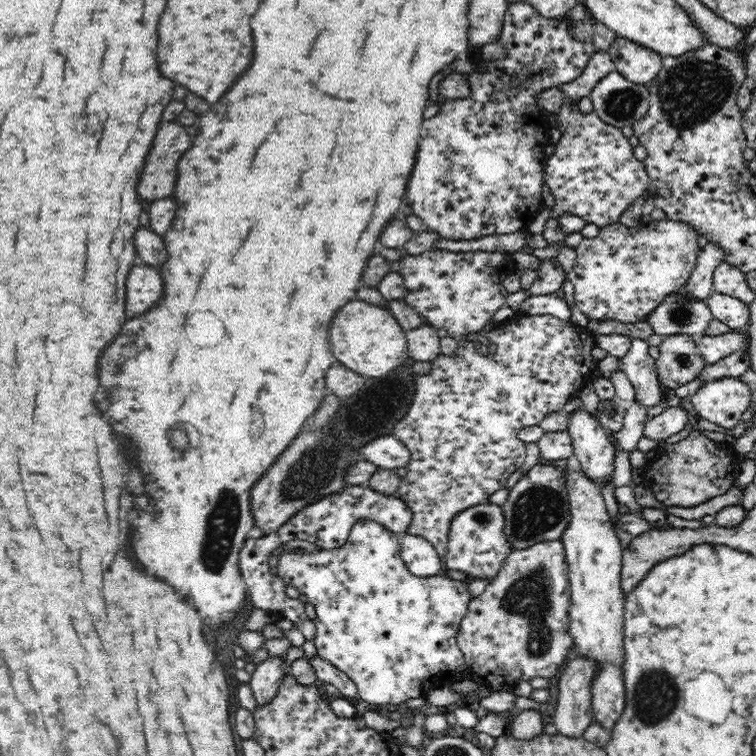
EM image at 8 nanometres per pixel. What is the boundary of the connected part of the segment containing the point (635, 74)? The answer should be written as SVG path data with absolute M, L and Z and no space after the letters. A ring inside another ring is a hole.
M618 36L611 47L608 54L616 71L630 82L648 85L662 69L663 58L660 55L631 40Z

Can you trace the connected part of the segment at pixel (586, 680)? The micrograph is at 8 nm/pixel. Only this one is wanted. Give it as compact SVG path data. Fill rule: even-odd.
M579 654L566 664L564 672L558 678L558 701L553 721L558 728L558 734L574 738L582 737L584 730L595 722L591 686L598 673L599 666L597 666L595 658L589 658L589 656Z

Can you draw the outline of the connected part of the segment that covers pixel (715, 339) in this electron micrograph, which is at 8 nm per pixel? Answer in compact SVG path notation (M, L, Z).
M730 330L719 335L701 335L697 338L699 353L708 365L714 364L744 346L745 330Z

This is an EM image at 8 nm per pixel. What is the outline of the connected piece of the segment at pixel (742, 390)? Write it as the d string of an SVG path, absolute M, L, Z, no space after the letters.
M721 378L703 383L687 400L700 418L722 430L739 424L740 416L748 410L750 396L747 383L738 378Z

